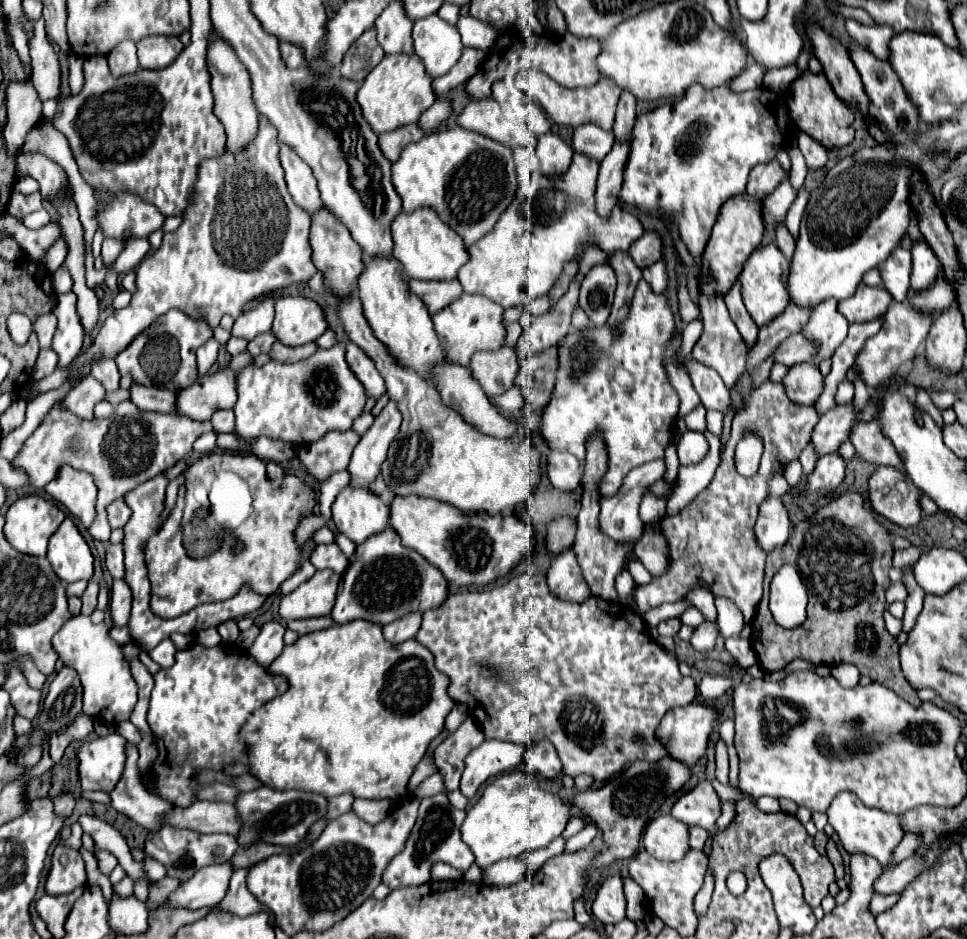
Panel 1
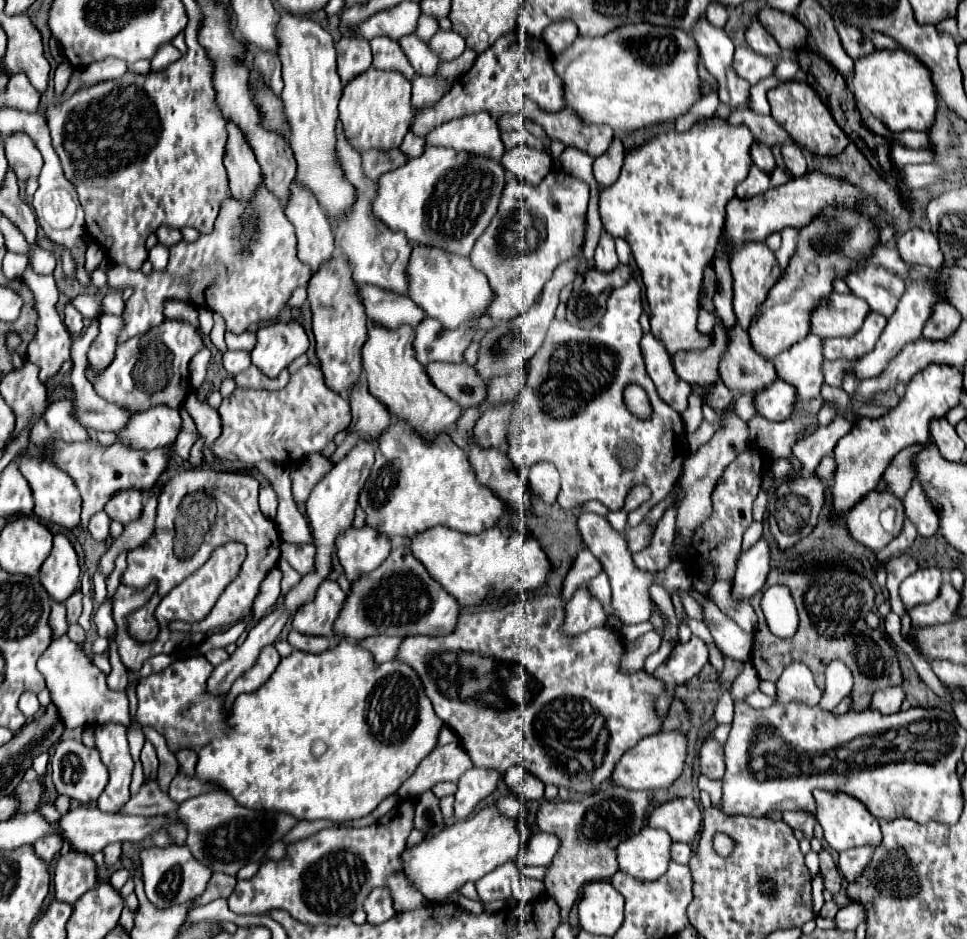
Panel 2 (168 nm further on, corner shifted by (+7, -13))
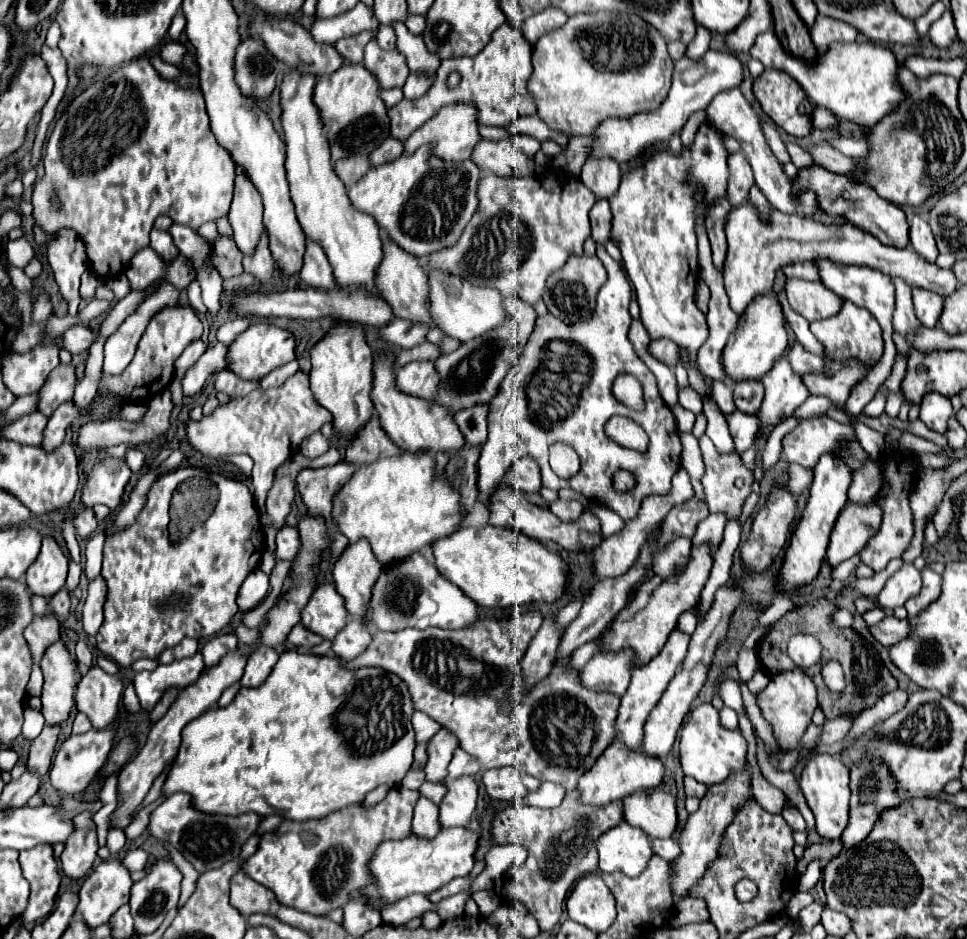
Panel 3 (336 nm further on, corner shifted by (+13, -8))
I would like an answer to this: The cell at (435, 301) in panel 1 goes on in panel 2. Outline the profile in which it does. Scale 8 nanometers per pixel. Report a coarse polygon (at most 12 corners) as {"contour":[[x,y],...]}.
{"contour":[[359,285],[369,321],[395,329],[425,319],[409,297]]}

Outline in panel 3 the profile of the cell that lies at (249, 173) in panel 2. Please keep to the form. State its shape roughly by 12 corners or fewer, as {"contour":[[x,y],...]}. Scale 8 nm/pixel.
{"contour":[[237,168],[229,210],[233,238],[253,254],[263,226],[257,188]]}

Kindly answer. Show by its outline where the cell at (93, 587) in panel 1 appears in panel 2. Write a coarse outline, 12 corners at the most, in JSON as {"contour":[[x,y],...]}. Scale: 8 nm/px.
{"contour":[[75,591],[67,601],[67,621],[81,617],[83,593]]}

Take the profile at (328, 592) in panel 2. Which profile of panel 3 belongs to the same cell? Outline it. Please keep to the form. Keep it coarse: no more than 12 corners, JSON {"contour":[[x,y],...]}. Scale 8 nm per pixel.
{"contour":[[335,584],[315,588],[301,612],[305,628],[327,640],[347,624]]}

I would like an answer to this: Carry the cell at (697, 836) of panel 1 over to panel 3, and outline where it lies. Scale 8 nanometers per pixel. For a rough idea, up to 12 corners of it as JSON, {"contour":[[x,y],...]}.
{"contour":[[675,838],[653,840],[655,854],[669,860],[681,854]]}

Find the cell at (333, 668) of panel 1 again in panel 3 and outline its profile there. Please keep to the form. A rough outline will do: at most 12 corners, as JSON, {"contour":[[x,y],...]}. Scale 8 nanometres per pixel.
{"contour":[[279,656],[183,728],[161,794],[305,822],[399,786],[413,702]]}

